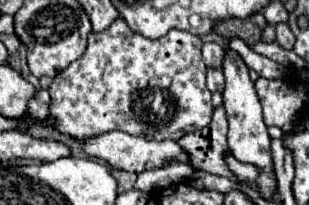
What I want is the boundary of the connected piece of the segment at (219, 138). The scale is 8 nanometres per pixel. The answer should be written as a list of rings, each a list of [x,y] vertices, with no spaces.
[[[223,106],[213,112],[213,120],[207,128],[185,134],[177,140],[181,150],[191,158],[197,170],[205,170],[217,176],[225,176],[235,184],[241,184],[231,170],[227,170],[227,162],[223,162],[223,154],[229,152],[227,148],[227,118]]]

